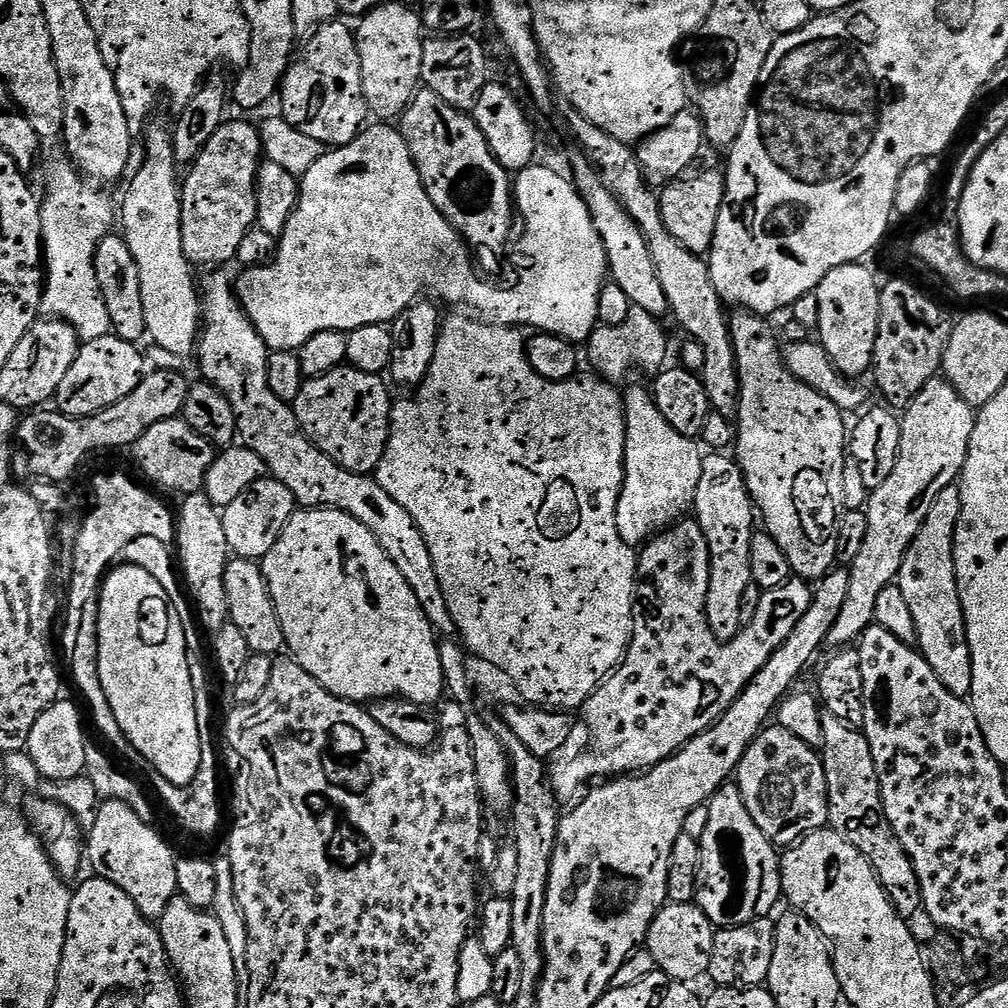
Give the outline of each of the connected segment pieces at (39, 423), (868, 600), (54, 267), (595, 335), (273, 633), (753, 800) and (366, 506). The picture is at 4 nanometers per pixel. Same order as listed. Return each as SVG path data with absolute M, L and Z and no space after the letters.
M149 371L146 375L141 378L138 382L138 386L134 386L134 394L126 394L126 398L122 398L122 402L114 402L114 406L109 408L103 408L101 412L96 412L92 416L63 416L59 410L51 410L52 412L44 412L48 410L36 410L28 416L19 421L16 426L14 433L14 444L15 447L12 449L12 471L17 477L20 476L36 476L32 478L39 478L44 482L64 482L67 476L72 476L76 472L76 467L87 458L91 452L96 452L99 448L128 448L131 449L138 442L138 438L142 438L142 434L146 434L146 430L150 430L150 426L155 426L158 422L166 422L167 420L175 420L183 413L184 403L186 402L186 394L190 387L190 380L187 380L180 372L152 372Z
M943 378L926 382L918 394L903 409L900 422L900 453L894 466L894 474L882 482L882 486L871 489L866 505L868 513L868 529L866 542L862 542L862 550L858 558L848 568L850 574L850 591L846 594L846 602L842 606L842 614L838 614L838 622L828 635L829 641L836 646L848 646L859 641L864 631L874 622L874 605L878 602L878 594L886 590L900 575L900 567L908 553L908 547L914 542L918 530L922 530L922 522L926 522L926 514L930 514L930 506L934 506L934 498L946 490L946 486L957 483L958 477L964 471L966 454L970 446L972 431L976 425L977 413L972 405L967 404L958 394L952 383Z
M64 162L61 168L52 172L48 185L42 192L40 217L42 218L42 234L44 235L44 267L46 283L44 286L43 311L49 317L65 320L76 330L81 341L102 338L112 332L110 314L106 314L106 302L102 298L102 290L98 286L98 278L94 270L94 258L102 238L110 235L114 228L114 204L104 192L99 192L95 183L89 182L71 163Z
M633 305L628 318L620 325L597 325L584 346L586 362L601 379L611 384L619 384L634 366L642 370L659 371L668 356L668 338L657 317Z
M229 559L224 581L226 582L228 619L231 624L238 626L238 630L242 630L249 653L270 657L283 653L286 645L282 622L278 618L278 610L268 592L263 567L255 560Z
M779 726L765 727L746 750L734 776L740 786L740 797L746 802L746 810L750 810L750 818L754 818L758 830L762 830L762 834L766 834L773 844L791 846L828 824L828 787L823 759L817 749L790 734L790 730Z
M224 270L209 272L212 273L204 281L201 279L198 284L202 305L202 331L198 341L200 372L204 375L201 377L207 383L214 384L230 402L230 406L234 406L239 443L243 447L254 450L254 454L262 458L271 479L282 482L282 486L286 486L286 490L294 494L297 505L301 509L333 508L339 512L348 512L355 520L362 522L362 526L366 526L366 530L370 530L370 534L378 538L378 546L386 550L386 558L390 558L390 562L398 566L398 574L406 578L406 586L414 590L414 598L418 598L433 629L437 633L445 632L446 635L455 637L457 635L456 623L450 614L450 606L446 606L446 594L442 594L442 582L438 582L438 570L434 570L434 558L430 558L430 546L426 546L426 538L422 538L422 530L418 530L418 522L414 522L414 518L406 514L404 507L398 506L398 502L394 502L394 498L390 498L390 494L386 494L386 490L382 490L380 483L371 475L363 476L338 466L338 462L322 454L322 450L318 450L308 441L308 435L300 429L300 423L292 412L292 406L282 402L282 398L276 397L270 390L270 382L266 382L266 362L270 349L258 334L258 330L254 330L250 318L244 312L244 307L240 305L233 281L230 276L228 280Z

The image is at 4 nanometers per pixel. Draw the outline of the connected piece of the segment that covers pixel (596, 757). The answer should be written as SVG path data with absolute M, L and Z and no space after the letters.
M681 519L653 536L639 549L636 562L636 605L632 611L632 640L628 643L628 652L621 660L619 668L596 689L582 709L584 724L588 727L588 740L592 743L588 752L581 756L572 756L569 760L557 759L551 765L550 779L557 804L575 805L585 789L601 778L640 774L676 755L728 710L738 694L742 694L744 687L760 673L762 666L770 662L774 650L778 650L778 646L782 646L786 638L790 638L794 626L802 622L802 614L810 610L813 589L799 578L787 580L782 586L765 590L754 618L741 627L734 639L722 641L712 633L706 618L709 582L710 550L706 534L702 534L695 519Z

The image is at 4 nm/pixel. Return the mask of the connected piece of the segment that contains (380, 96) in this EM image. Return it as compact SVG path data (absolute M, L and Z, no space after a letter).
M385 2L382 7L364 13L357 24L360 25L355 25L354 31L362 66L362 90L368 103L368 111L384 122L399 118L403 116L408 103L415 98L422 84L420 75L425 37L420 36L421 13L404 4Z

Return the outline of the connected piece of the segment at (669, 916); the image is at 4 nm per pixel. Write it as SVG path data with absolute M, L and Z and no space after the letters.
M667 903L660 909L648 931L646 947L654 954L654 962L659 971L665 972L670 978L693 982L707 973L710 958L714 950L714 938L717 934L716 925L706 918L701 908L691 904Z

